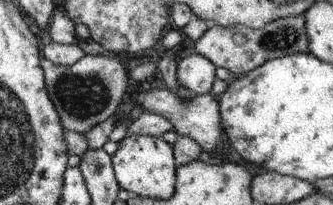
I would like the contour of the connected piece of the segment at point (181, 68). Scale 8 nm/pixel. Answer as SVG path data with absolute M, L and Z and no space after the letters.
M196 52L184 57L177 65L176 76L179 84L197 95L211 92L216 76L216 66Z

